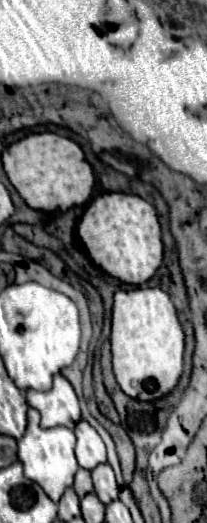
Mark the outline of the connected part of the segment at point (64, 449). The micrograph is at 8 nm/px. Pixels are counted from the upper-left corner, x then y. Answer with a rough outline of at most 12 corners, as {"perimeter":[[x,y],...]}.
{"perimeter":[[28,409],[18,441],[24,475],[54,503],[80,469],[76,435],[64,427],[42,429]]}

